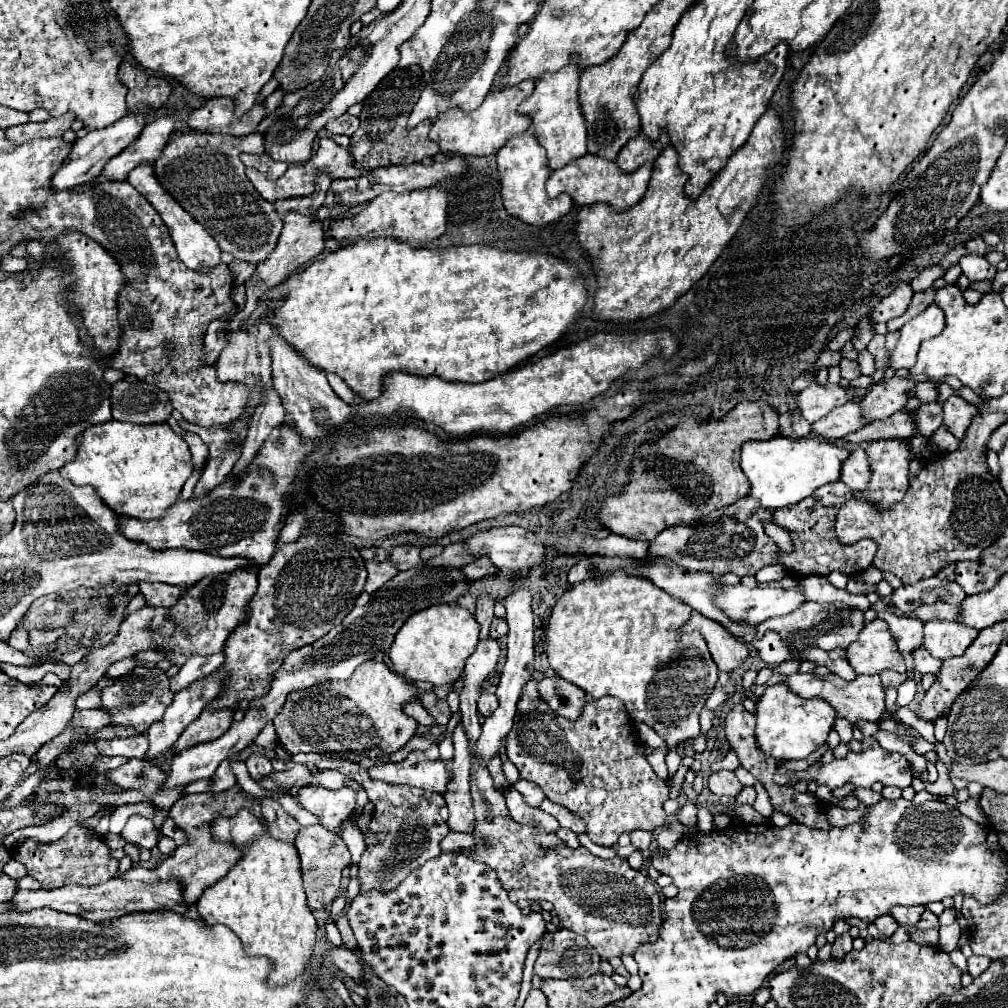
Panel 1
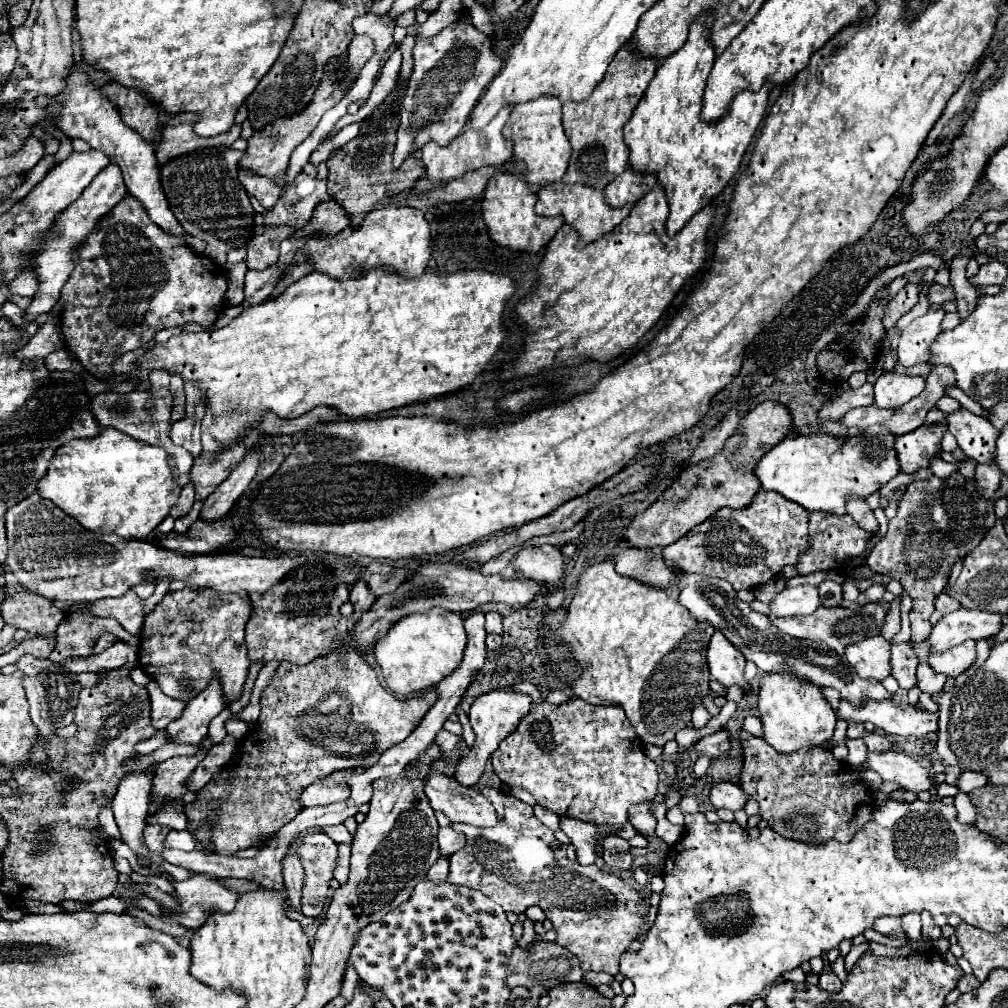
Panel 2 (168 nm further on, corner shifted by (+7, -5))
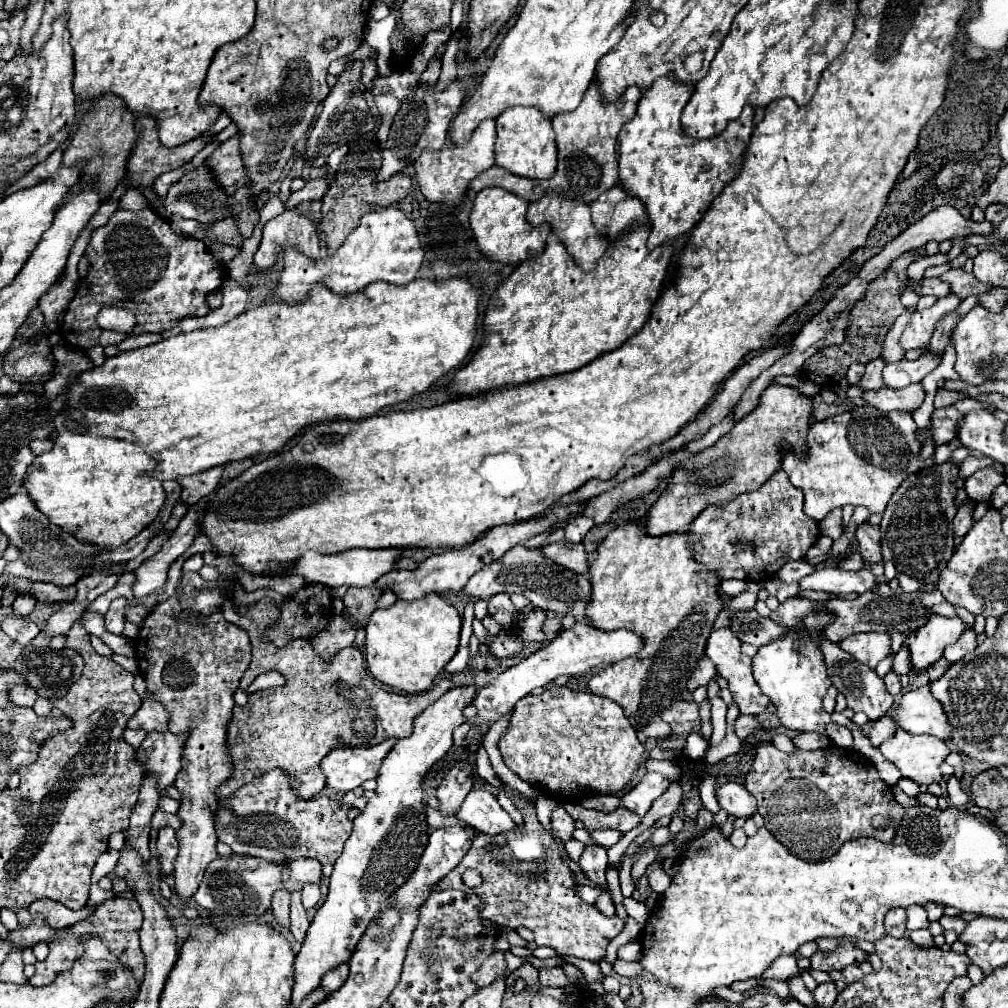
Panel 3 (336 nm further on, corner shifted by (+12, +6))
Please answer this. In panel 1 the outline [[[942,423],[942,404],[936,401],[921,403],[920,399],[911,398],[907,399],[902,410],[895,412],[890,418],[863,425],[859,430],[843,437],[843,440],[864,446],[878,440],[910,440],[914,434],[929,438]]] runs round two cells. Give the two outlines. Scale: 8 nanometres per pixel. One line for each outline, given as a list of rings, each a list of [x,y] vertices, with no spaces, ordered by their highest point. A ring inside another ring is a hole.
[[[918,398],[907,399],[902,410],[895,412],[890,418],[882,422],[863,425],[859,430],[848,434],[847,437],[843,437],[843,440],[860,446],[886,439],[910,440],[916,434],[912,411],[919,407],[920,404],[922,403]]]
[[[936,401],[922,403],[912,411],[912,417],[916,434],[929,438],[943,423],[942,404]]]

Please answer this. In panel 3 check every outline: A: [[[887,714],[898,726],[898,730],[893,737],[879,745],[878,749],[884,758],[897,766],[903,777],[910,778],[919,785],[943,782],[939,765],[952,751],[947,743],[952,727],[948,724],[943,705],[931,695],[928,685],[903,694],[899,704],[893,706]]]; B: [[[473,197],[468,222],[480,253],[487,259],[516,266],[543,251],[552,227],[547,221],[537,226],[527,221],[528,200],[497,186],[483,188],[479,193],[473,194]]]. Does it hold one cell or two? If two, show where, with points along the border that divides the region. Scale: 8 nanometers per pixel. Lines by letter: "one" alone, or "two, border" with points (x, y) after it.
A: two, border (898, 728), (900, 727), (911, 733), (929, 733), (946, 742)
B: one

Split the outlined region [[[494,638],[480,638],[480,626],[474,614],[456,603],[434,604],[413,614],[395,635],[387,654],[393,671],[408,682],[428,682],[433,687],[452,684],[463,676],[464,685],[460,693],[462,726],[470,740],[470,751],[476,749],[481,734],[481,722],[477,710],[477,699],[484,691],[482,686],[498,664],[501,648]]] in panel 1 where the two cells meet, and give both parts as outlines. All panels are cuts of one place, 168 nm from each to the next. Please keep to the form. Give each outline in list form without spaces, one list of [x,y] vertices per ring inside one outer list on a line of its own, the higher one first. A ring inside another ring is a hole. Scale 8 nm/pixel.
[[[456,603],[434,604],[413,614],[395,635],[387,654],[393,671],[408,682],[428,682],[433,687],[452,684],[464,672],[467,658],[480,640],[480,626],[474,614]]]
[[[480,638],[477,647],[467,658],[463,672],[464,685],[460,693],[462,726],[470,740],[470,751],[476,749],[481,734],[481,722],[477,710],[477,699],[484,691],[482,686],[498,664],[501,648],[494,638]]]

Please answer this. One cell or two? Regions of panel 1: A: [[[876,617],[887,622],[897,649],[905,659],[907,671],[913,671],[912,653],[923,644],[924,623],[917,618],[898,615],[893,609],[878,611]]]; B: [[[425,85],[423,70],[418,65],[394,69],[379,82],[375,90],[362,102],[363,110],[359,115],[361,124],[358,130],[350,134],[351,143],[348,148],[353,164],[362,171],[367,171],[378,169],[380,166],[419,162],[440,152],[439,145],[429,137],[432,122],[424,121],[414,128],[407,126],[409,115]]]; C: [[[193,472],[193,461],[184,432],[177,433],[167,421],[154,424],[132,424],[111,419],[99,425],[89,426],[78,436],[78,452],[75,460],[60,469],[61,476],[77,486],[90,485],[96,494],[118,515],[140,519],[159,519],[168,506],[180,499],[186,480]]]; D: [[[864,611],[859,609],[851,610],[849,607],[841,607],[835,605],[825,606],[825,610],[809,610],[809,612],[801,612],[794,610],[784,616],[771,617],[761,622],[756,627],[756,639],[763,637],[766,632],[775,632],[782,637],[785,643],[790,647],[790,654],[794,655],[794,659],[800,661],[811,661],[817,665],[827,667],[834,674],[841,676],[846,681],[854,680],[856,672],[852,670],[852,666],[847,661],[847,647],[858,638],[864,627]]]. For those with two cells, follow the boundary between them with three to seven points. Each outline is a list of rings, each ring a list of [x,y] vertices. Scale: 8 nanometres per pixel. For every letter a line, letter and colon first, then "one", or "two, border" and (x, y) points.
A: one
B: one
C: one
D: two, border (843, 650), (841, 648), (823, 650), (815, 646), (808, 648), (801, 655), (800, 659)

